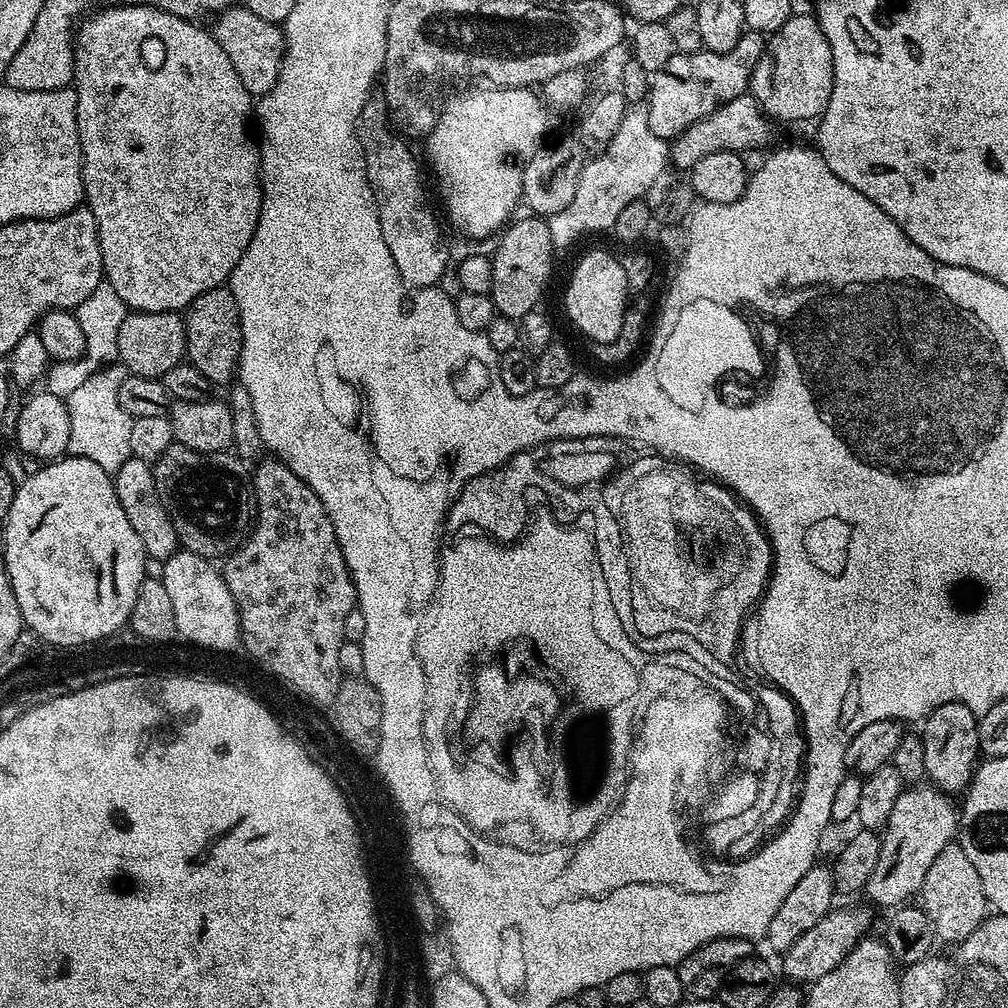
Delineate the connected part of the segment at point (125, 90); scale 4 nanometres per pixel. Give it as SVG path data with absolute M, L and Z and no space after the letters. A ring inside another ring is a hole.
M147 2L140 4L124 4L121 8L104 8L93 11L91 14L85 15L79 21L78 27L74 32L74 47L72 49L72 57L74 58L74 66L72 67L72 79L76 89L76 97L78 98L78 134L80 135L80 149L82 150L82 166L84 167L84 200L86 206L94 214L94 222L98 230L98 238L100 239L100 249L102 250L102 266L104 267L104 280L118 294L122 302L128 310L133 312L180 312L194 302L194 298L198 298L198 294L202 294L211 288L221 287L231 277L234 266L238 266L238 258L242 258L242 254L246 250L246 246L250 246L250 238L254 234L254 230L258 226L258 214L260 213L260 154L257 145L248 137L248 119L254 116L254 98L246 90L246 86L242 86L242 78L238 78L238 70L234 70L234 62L230 62L230 58L226 58L226 50L222 50L222 46L218 46L215 36L207 27L199 28L199 23L189 22L183 16L175 16L161 8L151 8ZM143 48L148 52L156 52L156 56L160 59L160 65L157 68L151 68L148 60L144 57Z

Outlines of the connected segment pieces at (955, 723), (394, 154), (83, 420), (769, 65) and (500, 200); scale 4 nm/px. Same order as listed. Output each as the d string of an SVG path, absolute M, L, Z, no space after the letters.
M946 702L938 705L934 711L923 721L924 727L924 772L929 776L931 783L941 790L947 790L952 794L960 794L967 789L972 781L972 774L978 767L978 759L981 755L980 743L978 742L978 716L962 702Z
M373 91L360 115L360 137L366 162L367 180L371 184L378 210L379 226L399 276L409 287L435 287L450 259L442 242L440 226L424 194L418 164L391 126L391 114L383 91Z
M115 362L96 371L85 380L74 394L66 399L70 418L70 440L67 451L73 456L90 458L98 462L102 470L115 474L132 457L130 450L130 426L133 418L122 410L118 402L118 389L130 375L124 364Z
M815 15L792 16L776 32L771 33L770 42L765 43L764 53L752 67L750 92L756 97L756 103L773 121L812 119L815 121L823 116L826 106L830 102L833 78L834 66L830 54L830 42L826 38L826 34L822 34Z
M472 86L469 92L464 92L461 96L452 96L444 104L444 109L438 112L436 124L431 132L426 136L428 142L428 160L432 163L432 172L436 175L436 180L440 183L440 196L444 199L444 212L448 215L448 220L461 232L464 236L473 236L474 239L480 240L483 236L495 237L509 223L512 211L519 205L522 200L522 167L525 159L532 155L537 148L545 143L544 135L548 132L552 120L548 117L550 108L547 103L539 95L535 96L532 88L494 88L491 86Z

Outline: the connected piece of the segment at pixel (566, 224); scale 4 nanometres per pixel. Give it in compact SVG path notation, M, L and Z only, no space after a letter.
M631 103L604 151L585 161L573 201L547 219L553 247L560 250L584 234L613 229L622 210L654 188L669 164L669 143L659 140L650 130L647 103Z

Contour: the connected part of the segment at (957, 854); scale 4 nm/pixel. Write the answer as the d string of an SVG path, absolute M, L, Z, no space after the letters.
M959 843L947 844L942 850L942 854L938 854L938 858L934 858L934 863L930 866L930 870L926 870L926 878L920 887L918 904L923 908L926 918L930 918L930 926L937 941L961 942L968 935L973 934L974 930L978 929L985 917L989 915L990 905L982 890L982 878L978 878L978 870L974 870L974 862L970 862L970 858L966 858L966 850L962 850Z

